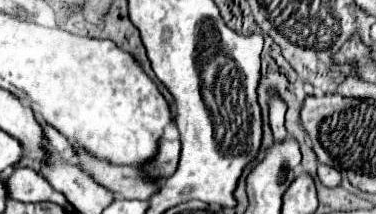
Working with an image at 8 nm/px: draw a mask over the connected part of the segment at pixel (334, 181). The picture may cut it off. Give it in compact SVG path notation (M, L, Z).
M318 165L318 179L326 187L340 185L340 173L336 169L332 169L332 167L326 167L326 165Z

